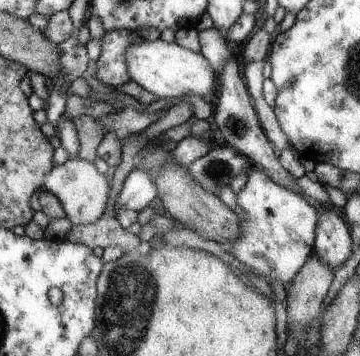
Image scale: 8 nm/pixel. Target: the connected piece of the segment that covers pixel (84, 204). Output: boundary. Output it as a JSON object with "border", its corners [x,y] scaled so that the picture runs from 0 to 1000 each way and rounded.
{"border":[[[192,447],[169,466],[153,466],[131,486],[117,531],[161,556],[183,610],[200,632],[267,626],[294,590],[306,551],[306,511],[292,489],[272,483],[261,458],[225,447]]]}

